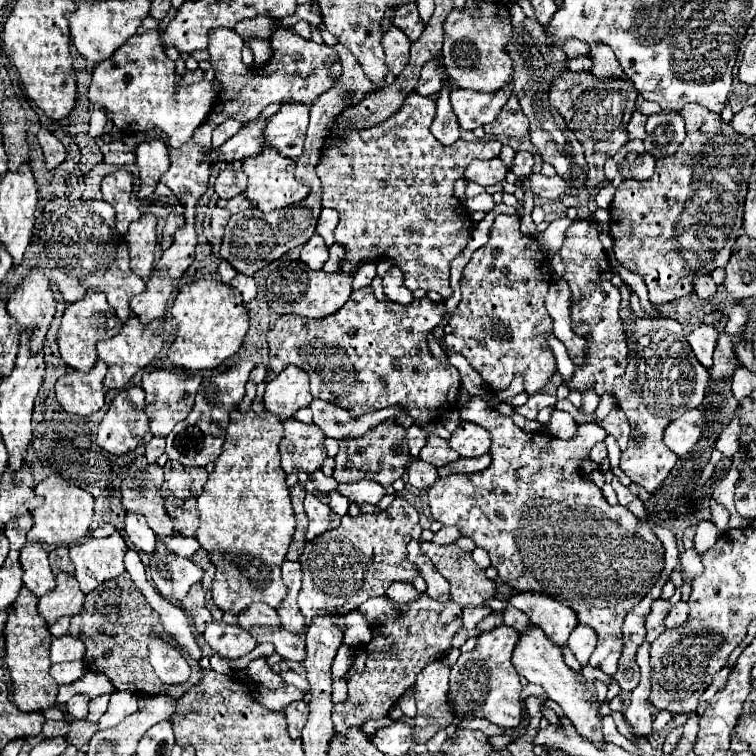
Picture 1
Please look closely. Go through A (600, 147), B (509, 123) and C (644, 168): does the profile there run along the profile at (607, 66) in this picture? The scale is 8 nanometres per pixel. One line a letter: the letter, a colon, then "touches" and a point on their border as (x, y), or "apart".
A: touches (607, 77)
B: apart
C: apart

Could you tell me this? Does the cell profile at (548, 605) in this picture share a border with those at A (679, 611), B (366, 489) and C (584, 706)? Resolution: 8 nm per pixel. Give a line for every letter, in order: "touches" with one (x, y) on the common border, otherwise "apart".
A: apart
B: apart
C: touches (545, 635)

